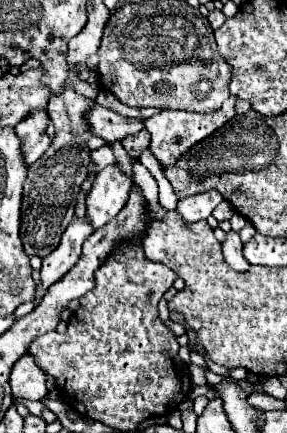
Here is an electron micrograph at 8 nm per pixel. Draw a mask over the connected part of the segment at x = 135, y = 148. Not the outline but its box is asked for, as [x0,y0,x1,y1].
[122,130,150,160]

